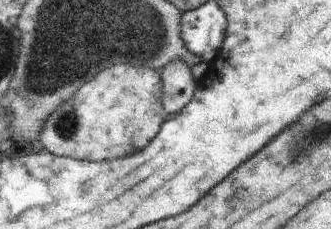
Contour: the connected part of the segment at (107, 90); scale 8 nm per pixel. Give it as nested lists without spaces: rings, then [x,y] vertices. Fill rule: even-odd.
[[[125,63],[115,65],[99,73],[93,83],[87,83],[87,91],[74,93],[63,102],[46,120],[38,135],[43,149],[63,158],[104,162],[124,158],[142,150],[159,133],[166,113],[162,106],[162,79],[160,70],[150,67],[134,67]]]

